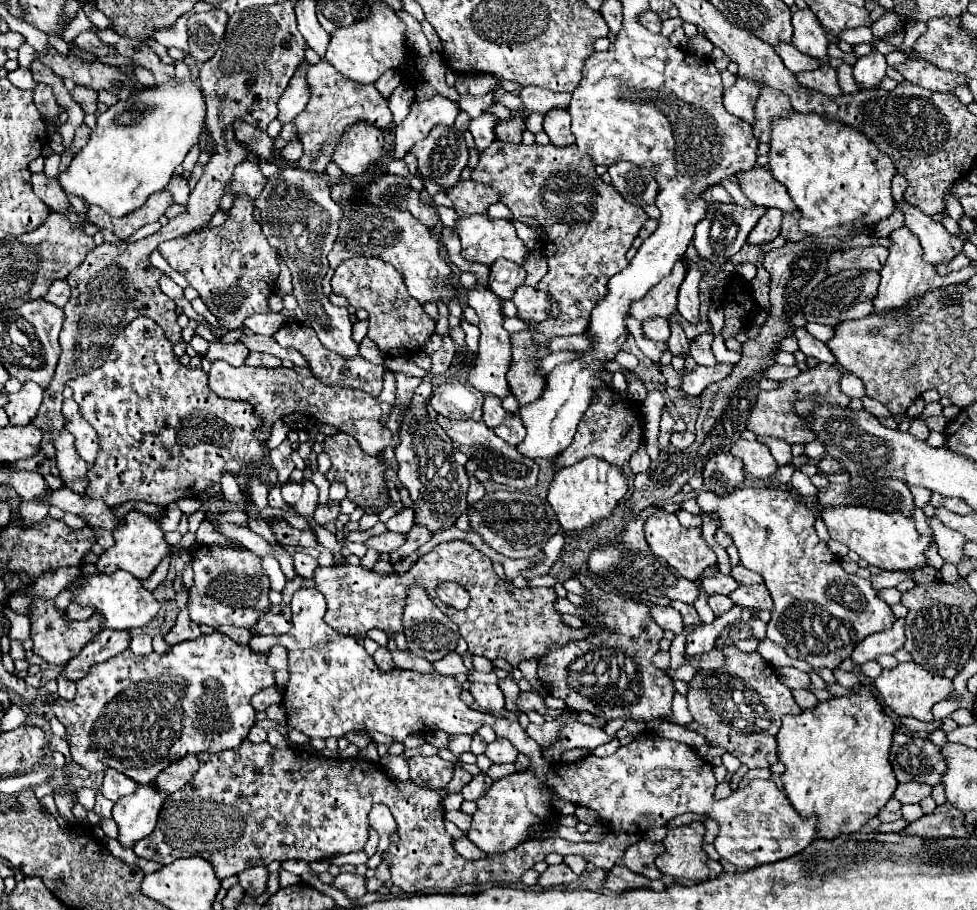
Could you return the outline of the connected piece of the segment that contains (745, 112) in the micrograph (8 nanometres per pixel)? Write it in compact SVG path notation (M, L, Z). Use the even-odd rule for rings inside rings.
M738 78L736 84L724 92L724 106L730 114L746 120L748 124L754 124L754 104L758 100L758 92L758 84Z

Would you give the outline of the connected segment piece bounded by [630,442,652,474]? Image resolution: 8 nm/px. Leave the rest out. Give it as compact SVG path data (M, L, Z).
M642 442L642 448L638 450L638 452L634 452L634 456L632 456L632 460L630 460L630 470L634 472L634 474L638 474L638 472L646 472L648 470L648 466L650 466L650 456L648 456L648 452L646 452L646 442Z

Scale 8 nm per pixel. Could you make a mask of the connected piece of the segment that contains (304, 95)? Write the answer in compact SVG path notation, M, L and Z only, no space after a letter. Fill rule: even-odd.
M302 62L300 68L296 70L296 74L292 76L288 88L282 92L280 100L278 100L278 120L282 124L292 122L308 104L308 84L306 84L306 68L308 62Z

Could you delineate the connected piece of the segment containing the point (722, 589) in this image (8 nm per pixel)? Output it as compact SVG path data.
M718 572L712 578L702 578L702 586L708 594L730 594L738 588L738 582L732 576L724 576Z

